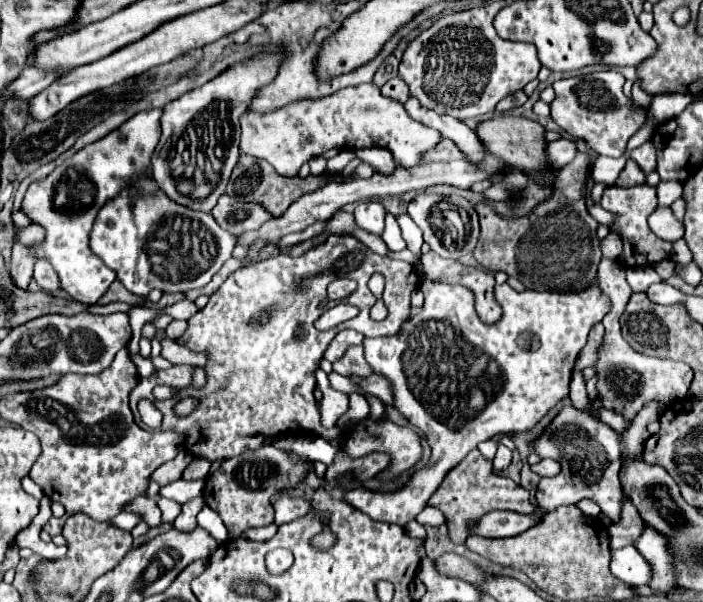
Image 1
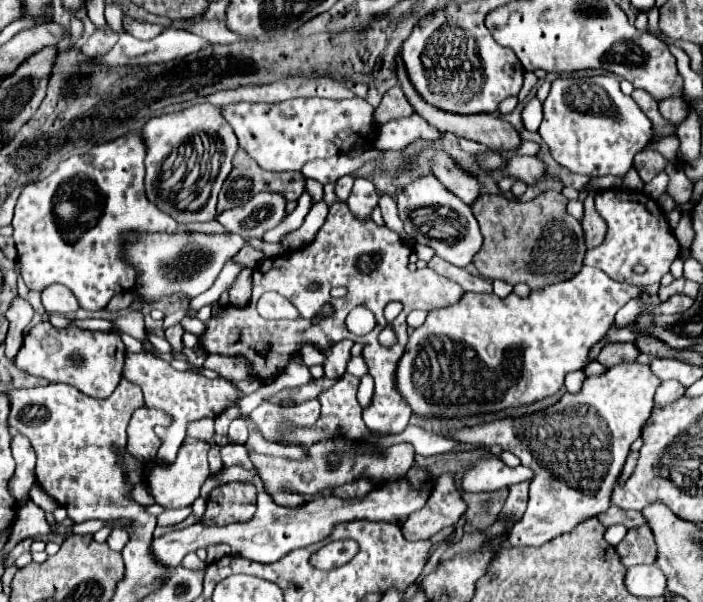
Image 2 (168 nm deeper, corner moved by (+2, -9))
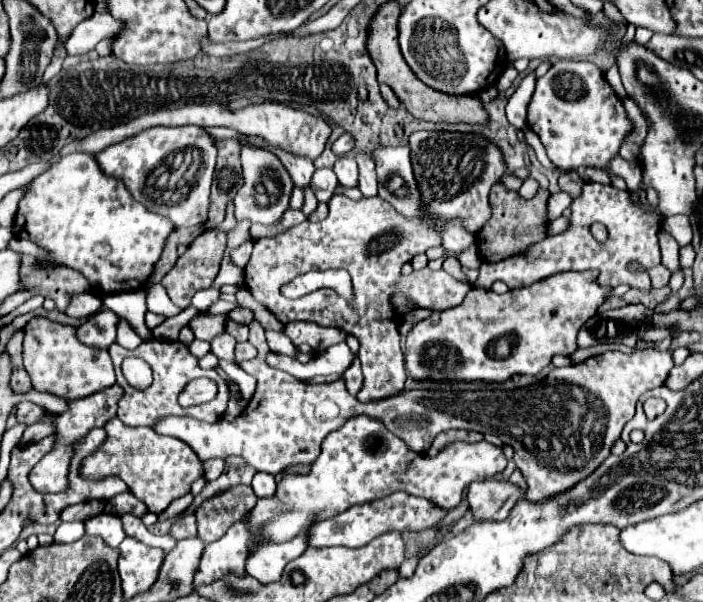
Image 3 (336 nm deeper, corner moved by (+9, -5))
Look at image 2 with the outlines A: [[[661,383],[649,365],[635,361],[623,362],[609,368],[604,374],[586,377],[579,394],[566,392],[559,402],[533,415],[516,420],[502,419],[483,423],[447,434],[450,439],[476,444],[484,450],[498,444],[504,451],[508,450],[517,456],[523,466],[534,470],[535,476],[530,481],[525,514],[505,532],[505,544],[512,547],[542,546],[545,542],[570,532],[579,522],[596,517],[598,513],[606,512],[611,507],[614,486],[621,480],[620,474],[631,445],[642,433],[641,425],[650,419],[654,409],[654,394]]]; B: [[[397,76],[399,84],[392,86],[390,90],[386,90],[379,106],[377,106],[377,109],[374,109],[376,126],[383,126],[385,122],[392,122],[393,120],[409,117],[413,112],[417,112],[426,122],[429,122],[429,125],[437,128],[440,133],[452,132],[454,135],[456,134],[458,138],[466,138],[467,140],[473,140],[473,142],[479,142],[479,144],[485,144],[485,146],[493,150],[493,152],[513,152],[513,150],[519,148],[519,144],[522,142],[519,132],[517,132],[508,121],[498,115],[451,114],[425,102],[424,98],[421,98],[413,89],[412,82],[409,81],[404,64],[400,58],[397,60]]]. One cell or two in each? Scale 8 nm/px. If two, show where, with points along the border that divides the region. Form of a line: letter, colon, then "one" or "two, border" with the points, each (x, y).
A: one
B: two, border (399, 84), (406, 98), (414, 111)

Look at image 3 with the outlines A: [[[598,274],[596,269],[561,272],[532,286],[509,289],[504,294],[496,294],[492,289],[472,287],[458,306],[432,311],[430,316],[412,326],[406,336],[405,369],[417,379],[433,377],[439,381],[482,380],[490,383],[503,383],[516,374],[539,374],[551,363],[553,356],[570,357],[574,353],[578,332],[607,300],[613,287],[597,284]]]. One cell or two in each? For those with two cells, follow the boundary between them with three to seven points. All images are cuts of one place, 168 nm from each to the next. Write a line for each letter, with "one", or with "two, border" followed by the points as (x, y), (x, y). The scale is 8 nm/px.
A: one

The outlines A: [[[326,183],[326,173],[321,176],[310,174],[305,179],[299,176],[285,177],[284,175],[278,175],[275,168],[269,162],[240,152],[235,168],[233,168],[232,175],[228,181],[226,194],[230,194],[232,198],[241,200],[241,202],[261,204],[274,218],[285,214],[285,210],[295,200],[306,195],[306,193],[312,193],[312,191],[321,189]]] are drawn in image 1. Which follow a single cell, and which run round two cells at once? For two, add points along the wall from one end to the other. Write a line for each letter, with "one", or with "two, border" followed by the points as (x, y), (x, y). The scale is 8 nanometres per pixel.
A: one

